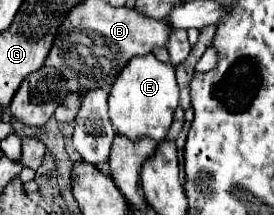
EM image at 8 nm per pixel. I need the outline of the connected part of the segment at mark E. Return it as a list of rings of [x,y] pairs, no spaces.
[[[153,53],[147,57],[131,59],[131,65],[119,73],[119,81],[111,87],[109,93],[109,117],[117,133],[137,141],[143,137],[155,139],[157,143],[165,139],[173,111],[179,105],[179,87],[175,81],[175,69],[169,63],[161,63]]]

